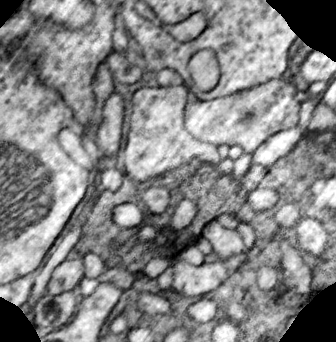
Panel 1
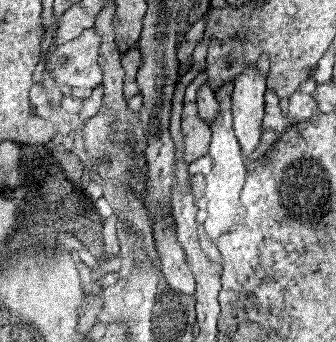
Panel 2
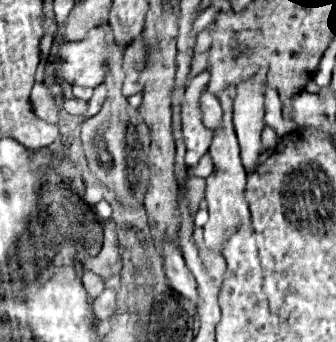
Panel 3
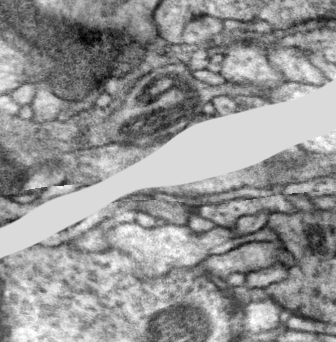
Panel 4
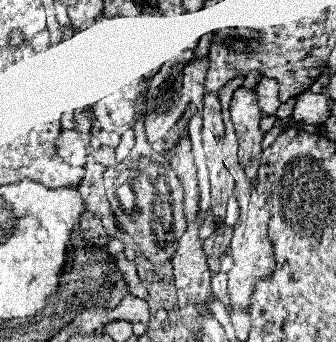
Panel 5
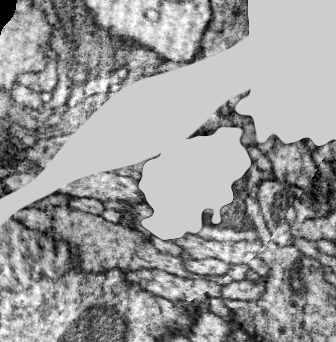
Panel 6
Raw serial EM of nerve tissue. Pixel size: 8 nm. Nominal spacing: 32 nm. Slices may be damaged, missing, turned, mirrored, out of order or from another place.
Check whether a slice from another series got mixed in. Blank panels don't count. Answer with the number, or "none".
1

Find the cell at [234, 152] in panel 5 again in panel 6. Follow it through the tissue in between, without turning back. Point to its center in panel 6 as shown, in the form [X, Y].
[99, 245]

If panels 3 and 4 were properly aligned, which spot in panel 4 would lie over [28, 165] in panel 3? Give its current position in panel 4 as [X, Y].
[136, 14]

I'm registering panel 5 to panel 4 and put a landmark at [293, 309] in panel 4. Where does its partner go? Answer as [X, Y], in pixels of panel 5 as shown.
[309, 81]

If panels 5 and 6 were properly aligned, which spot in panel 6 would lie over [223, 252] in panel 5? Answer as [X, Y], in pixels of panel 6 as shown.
[128, 218]

